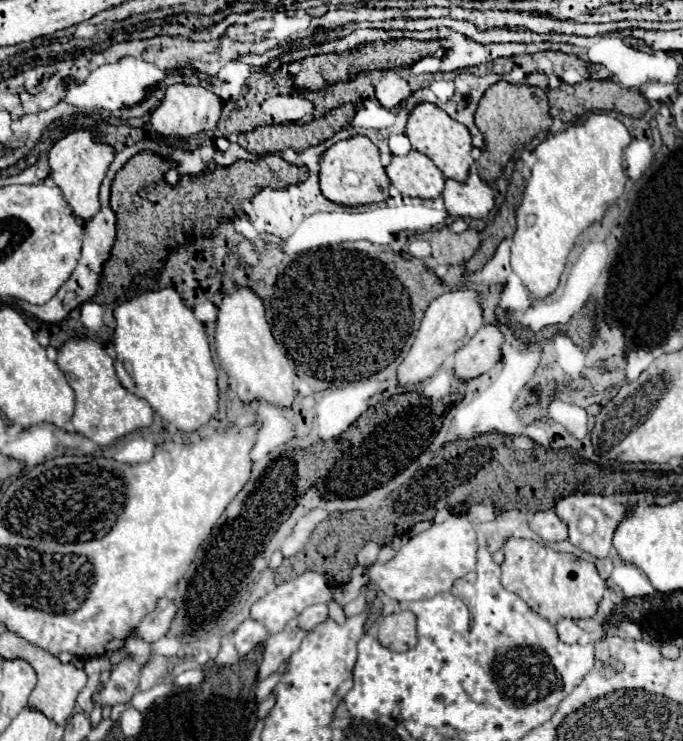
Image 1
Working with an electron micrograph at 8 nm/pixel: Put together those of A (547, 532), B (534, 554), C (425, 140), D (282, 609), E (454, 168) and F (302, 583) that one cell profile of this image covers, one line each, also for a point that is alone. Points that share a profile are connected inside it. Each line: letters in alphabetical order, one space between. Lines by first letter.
A
B
C E
D F

